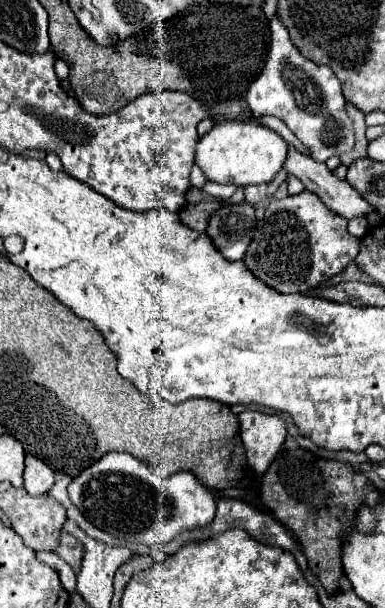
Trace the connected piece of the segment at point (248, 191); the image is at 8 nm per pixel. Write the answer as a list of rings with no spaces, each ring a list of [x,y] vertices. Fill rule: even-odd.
[[[282,169],[282,171],[276,175],[274,181],[264,183],[264,185],[252,185],[252,187],[246,187],[246,189],[244,189],[246,203],[256,205],[256,203],[262,203],[264,199],[270,199],[270,197],[276,193],[276,189],[280,187],[280,183],[282,183],[284,179],[286,179],[286,171]]]

